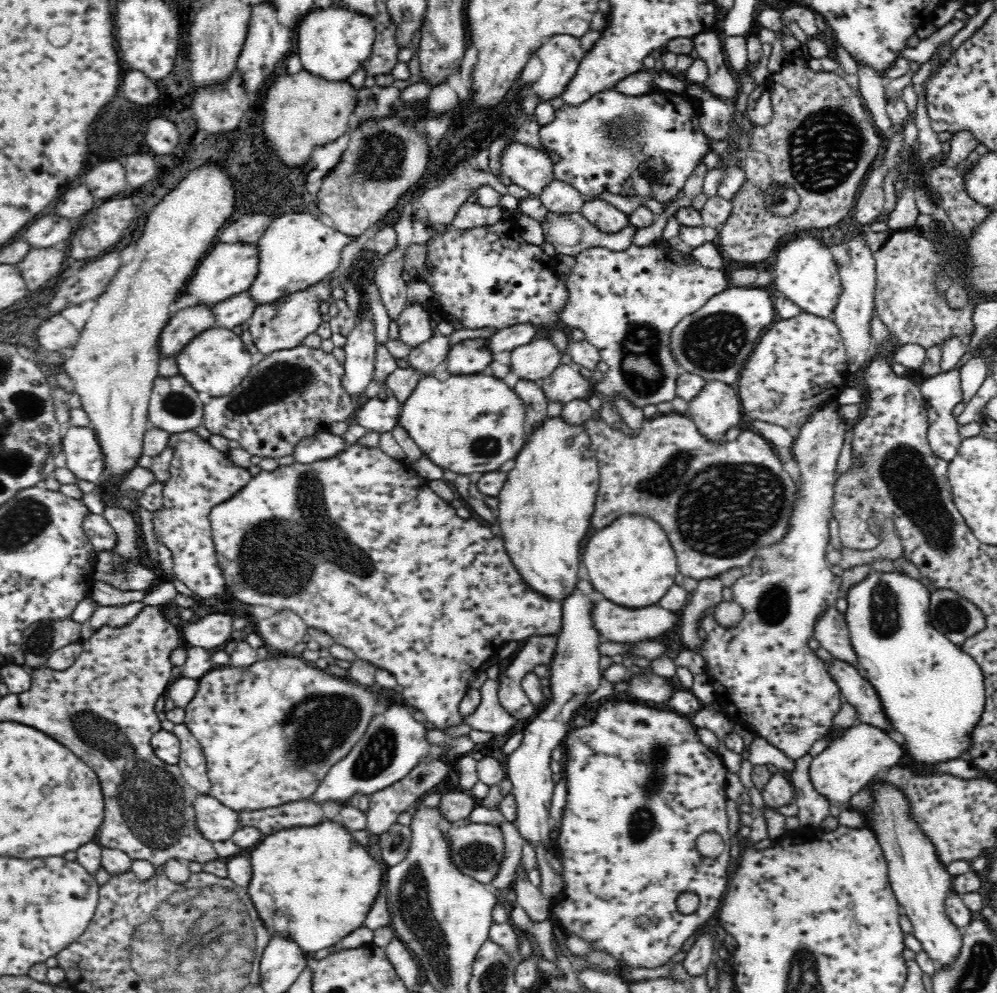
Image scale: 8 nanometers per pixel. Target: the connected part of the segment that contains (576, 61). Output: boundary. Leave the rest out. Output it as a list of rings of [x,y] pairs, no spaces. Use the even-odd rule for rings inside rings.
[[[556,34],[537,50],[545,66],[542,76],[529,91],[541,95],[544,102],[561,96],[566,85],[578,70],[587,50],[580,45],[580,37]]]

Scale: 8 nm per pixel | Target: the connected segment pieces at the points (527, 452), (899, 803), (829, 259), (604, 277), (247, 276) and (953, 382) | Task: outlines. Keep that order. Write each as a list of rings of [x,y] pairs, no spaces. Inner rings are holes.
[[[560,415],[547,416],[528,432],[526,444],[516,456],[516,466],[510,470],[500,492],[500,505],[496,510],[497,526],[507,553],[524,581],[546,598],[561,601],[568,598],[572,590],[576,590],[583,569],[578,556],[589,536],[590,517],[594,512],[598,491],[599,466],[586,423],[576,425]]]
[[[871,784],[868,786],[872,789],[874,795],[874,810],[870,812],[870,822],[872,832],[876,834],[876,839],[880,843],[880,847],[884,849],[884,854],[888,860],[888,876],[891,882],[893,893],[896,895],[897,901],[902,906],[902,913],[906,914],[910,919],[913,928],[913,936],[920,942],[922,950],[926,952],[928,958],[936,962],[938,966],[948,967],[954,966],[962,944],[964,944],[962,934],[963,931],[956,923],[952,922],[948,913],[946,913],[946,898],[952,891],[953,878],[946,872],[946,867],[942,867],[942,863],[936,857],[935,848],[927,839],[925,834],[919,831],[919,828],[913,823],[909,817],[909,806],[907,806],[907,798],[889,784]]]
[[[800,234],[778,248],[773,266],[774,284],[779,292],[800,306],[803,312],[820,317],[827,317],[835,309],[842,290],[840,266],[830,250],[820,238]]]
[[[628,246],[626,250],[621,252],[614,252],[606,248],[590,248],[590,250],[583,251],[576,256],[577,263],[571,272],[570,276],[565,280],[565,285],[568,291],[567,299],[563,304],[563,307],[558,311],[559,319],[566,324],[580,328],[584,331],[585,338],[590,341],[598,350],[601,360],[604,360],[608,364],[609,368],[606,372],[603,373],[603,378],[599,383],[592,385],[593,393],[604,396],[606,402],[610,404],[612,412],[615,412],[618,415],[618,405],[614,405],[614,402],[618,398],[623,398],[626,402],[629,402],[634,408],[639,408],[644,410],[646,406],[656,406],[657,404],[662,404],[662,402],[672,402],[673,398],[676,398],[676,380],[680,376],[680,372],[683,372],[674,351],[672,351],[672,330],[676,328],[676,324],[680,324],[686,316],[694,314],[696,310],[700,310],[715,294],[720,294],[728,288],[728,278],[726,274],[720,269],[716,270],[715,268],[708,268],[702,263],[698,262],[694,255],[688,253],[678,252],[674,250],[671,246]]]
[[[218,241],[210,252],[200,262],[186,288],[184,294],[196,296],[199,303],[216,305],[231,296],[248,291],[254,284],[258,272],[260,272],[260,245],[246,241]]]
[[[959,365],[946,373],[940,373],[934,378],[928,378],[921,386],[922,396],[928,409],[928,442],[934,451],[934,454],[944,462],[952,462],[952,459],[958,454],[960,446],[959,431],[956,428],[956,419],[952,416],[952,410],[963,402],[964,397],[961,391],[961,379],[959,376]]]

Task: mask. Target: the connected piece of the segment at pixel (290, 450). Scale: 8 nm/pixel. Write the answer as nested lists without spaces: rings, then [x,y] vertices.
[[[300,345],[290,350],[275,350],[256,358],[250,372],[230,394],[211,398],[210,404],[204,407],[203,424],[212,434],[236,440],[252,456],[274,460],[292,456],[304,438],[329,431],[334,422],[347,422],[360,408],[357,398],[343,386],[344,372],[344,365],[320,348]]]

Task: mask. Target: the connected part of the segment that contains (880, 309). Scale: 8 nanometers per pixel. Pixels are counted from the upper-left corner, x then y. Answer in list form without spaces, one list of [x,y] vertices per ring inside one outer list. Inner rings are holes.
[[[908,228],[894,231],[886,246],[880,251],[874,252],[874,257],[876,257],[875,314],[877,314],[880,322],[886,326],[889,332],[889,344],[892,345],[893,351],[906,346],[906,344],[918,344],[924,348],[936,343],[941,345],[943,340],[950,335],[962,337],[964,334],[968,334],[974,337],[970,315],[974,305],[980,300],[968,294],[971,305],[961,311],[952,311],[946,306],[945,297],[943,300],[936,299],[934,295],[934,285],[932,283],[934,272],[942,270],[936,266],[938,256],[935,255],[933,250],[938,250],[942,254],[939,247],[941,246],[937,242],[930,243],[918,231]]]

